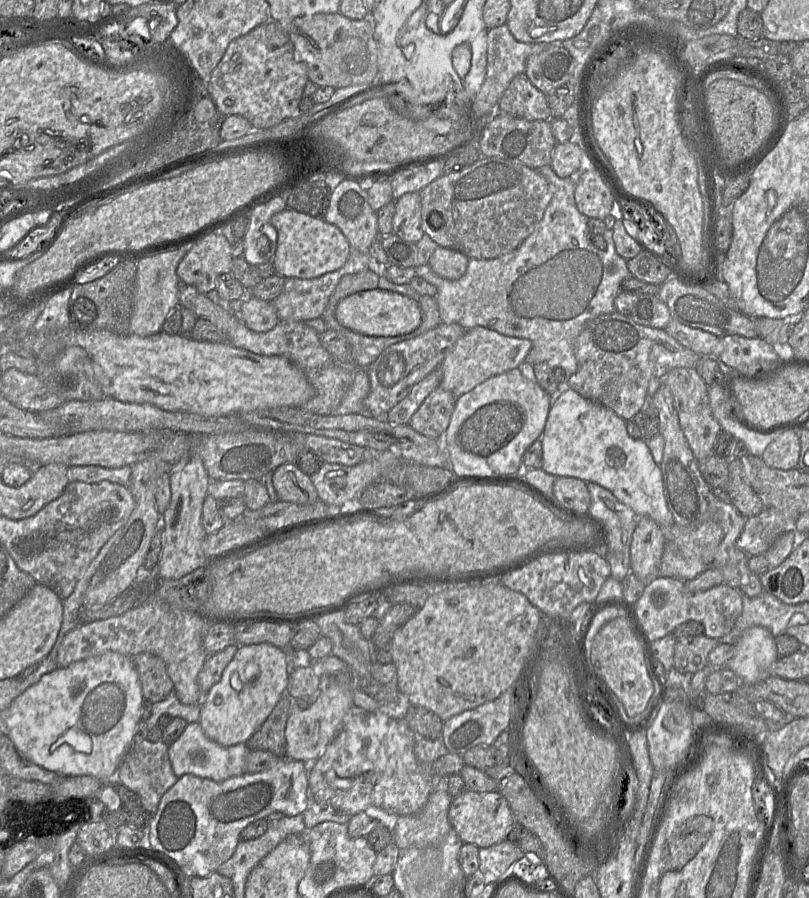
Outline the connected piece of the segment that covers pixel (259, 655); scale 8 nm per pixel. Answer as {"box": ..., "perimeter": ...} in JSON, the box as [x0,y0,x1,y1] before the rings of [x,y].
{"box":[199,643,288,747],"perimeter":[[[268,643],[239,645],[221,679],[201,699],[199,723],[204,734],[226,747],[246,743],[286,691],[288,679],[285,650]]]}

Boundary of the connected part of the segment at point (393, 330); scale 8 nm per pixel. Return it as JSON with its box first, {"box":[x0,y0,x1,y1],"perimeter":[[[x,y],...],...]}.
{"box":[335,289,422,337],"perimeter":[[[372,289],[359,291],[343,298],[335,311],[344,327],[367,336],[394,337],[411,333],[419,327],[422,312],[413,299],[393,291]]]}

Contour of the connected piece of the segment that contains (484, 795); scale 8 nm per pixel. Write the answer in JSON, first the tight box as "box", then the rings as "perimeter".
{"box":[448,790,514,848],"perimeter":[[[467,790],[454,797],[448,812],[449,821],[463,843],[486,848],[506,839],[514,817],[507,800],[498,792],[475,792]]]}

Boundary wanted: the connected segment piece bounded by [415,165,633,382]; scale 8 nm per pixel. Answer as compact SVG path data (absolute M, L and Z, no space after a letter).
M550 165L537 170L547 180L552 189L552 199L542 220L535 230L515 250L493 259L470 258L466 273L458 280L447 280L435 274L428 264L415 267L416 276L421 277L437 289L441 323L457 323L466 330L485 327L504 336L528 339L532 348L525 361L532 366L545 363L551 369L561 368L567 380L578 370L574 354L574 342L585 325L594 318L615 312L614 300L622 291L624 280L632 276L627 260L616 251L613 232L606 229L603 238L606 249L596 248L588 230L589 218L579 212L575 203L575 177L560 178Z

